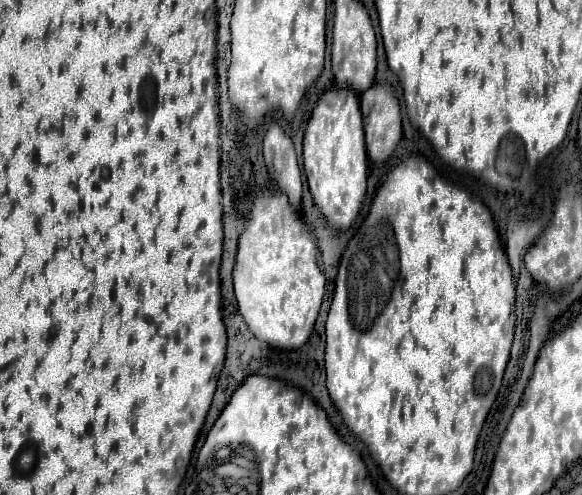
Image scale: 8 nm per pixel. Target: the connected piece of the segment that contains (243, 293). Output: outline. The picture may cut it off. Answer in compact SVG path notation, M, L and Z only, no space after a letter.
M277 188L255 194L251 218L239 238L233 288L241 316L261 342L295 350L309 340L325 296L321 252L309 224L291 210L287 196Z

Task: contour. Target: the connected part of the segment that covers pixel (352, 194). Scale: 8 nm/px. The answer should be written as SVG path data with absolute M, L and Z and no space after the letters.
M333 86L319 96L303 134L303 168L309 192L325 220L333 230L347 230L357 218L367 190L367 152L355 90Z

